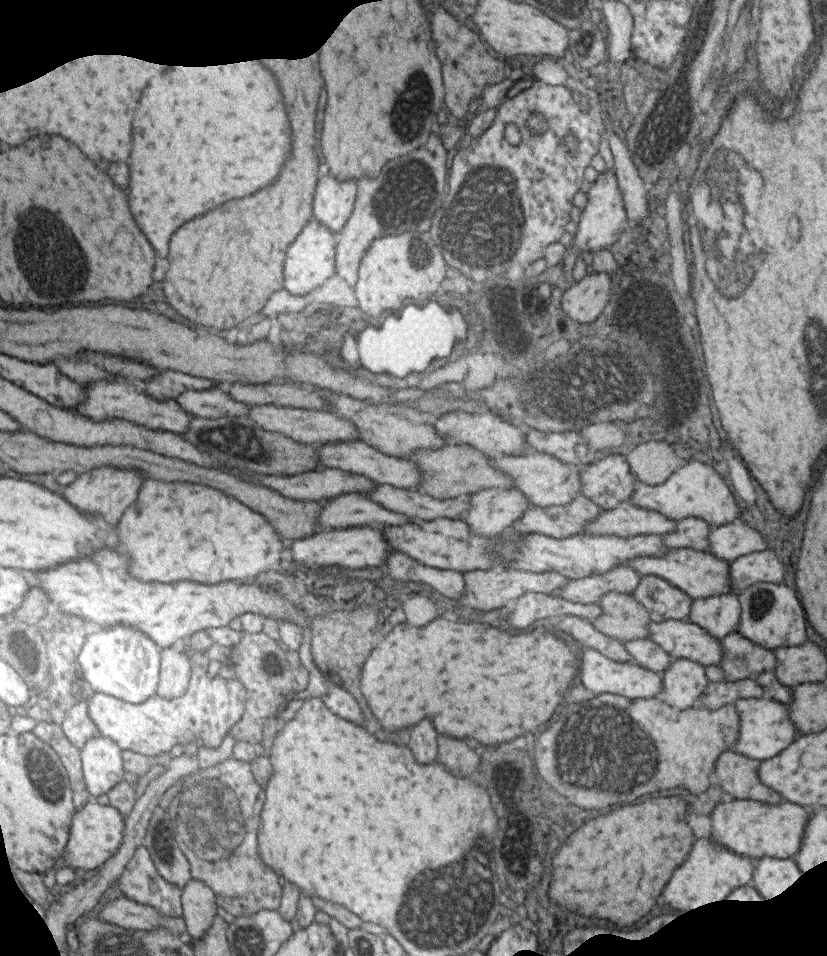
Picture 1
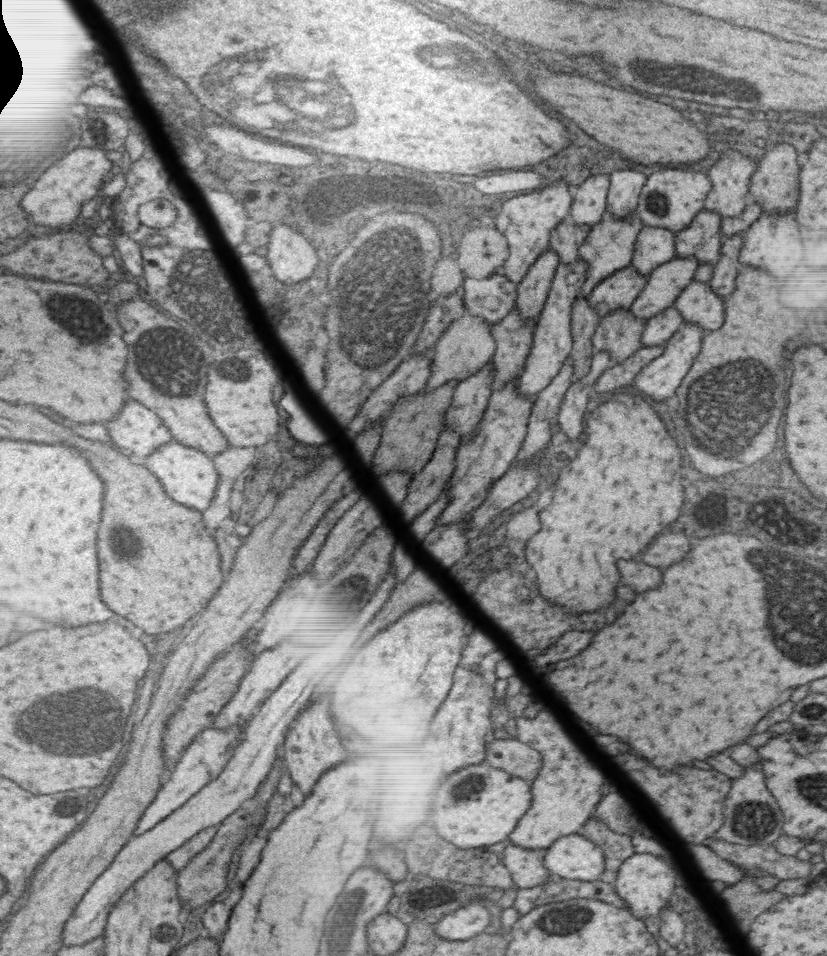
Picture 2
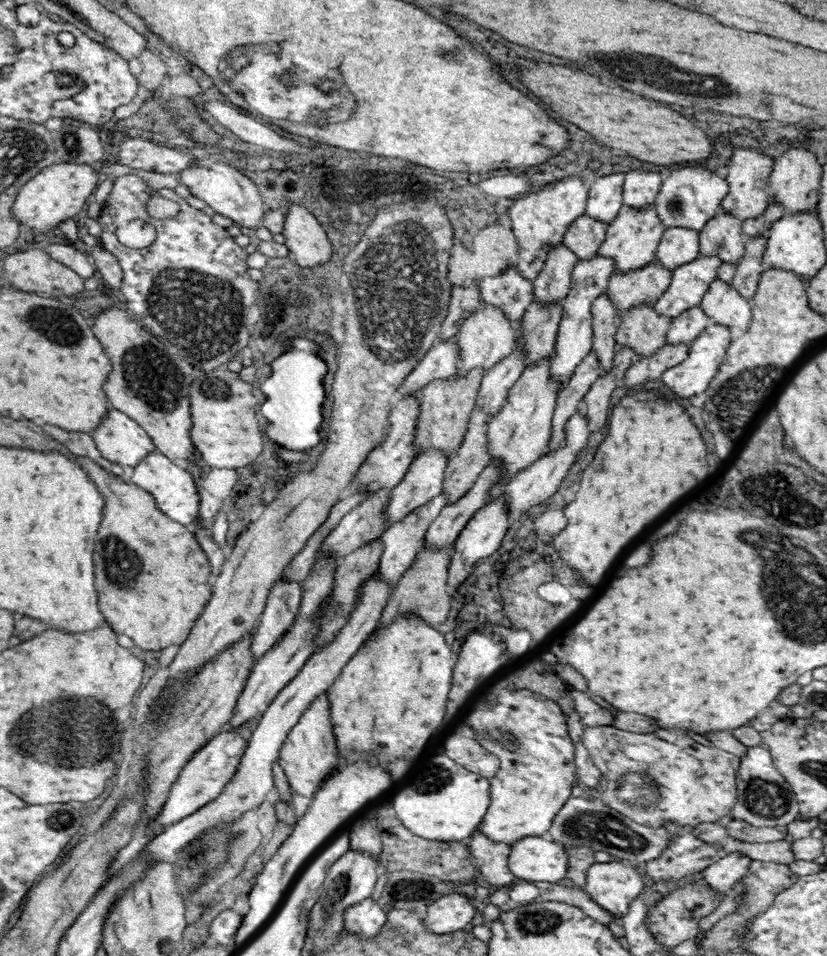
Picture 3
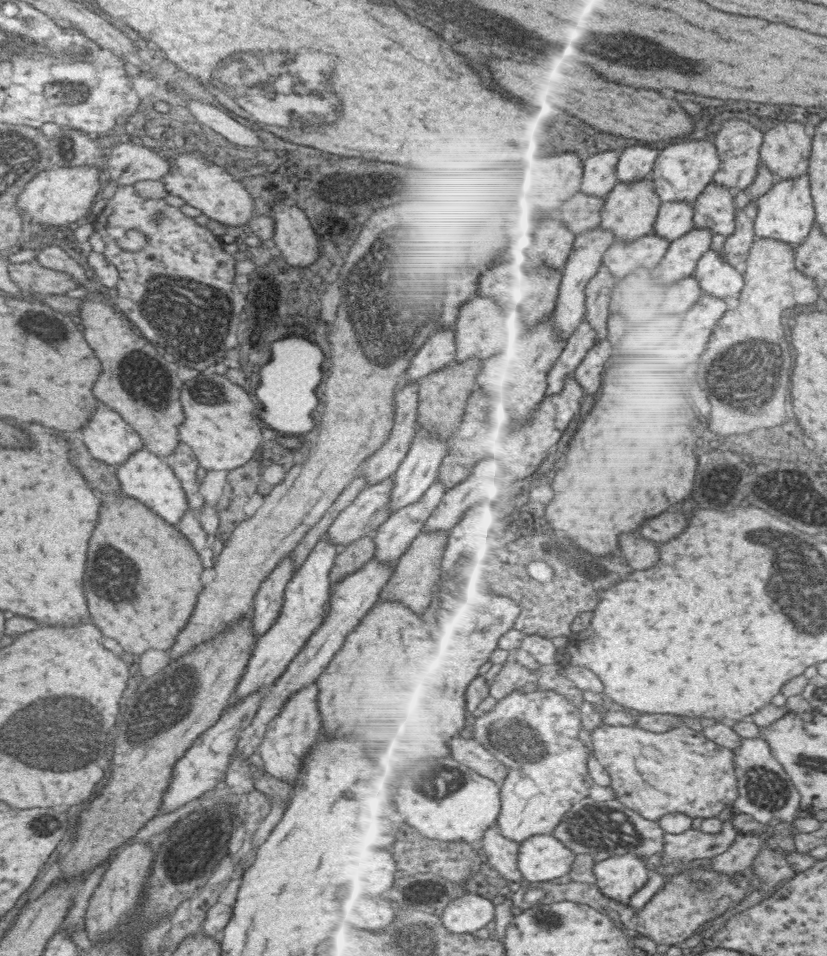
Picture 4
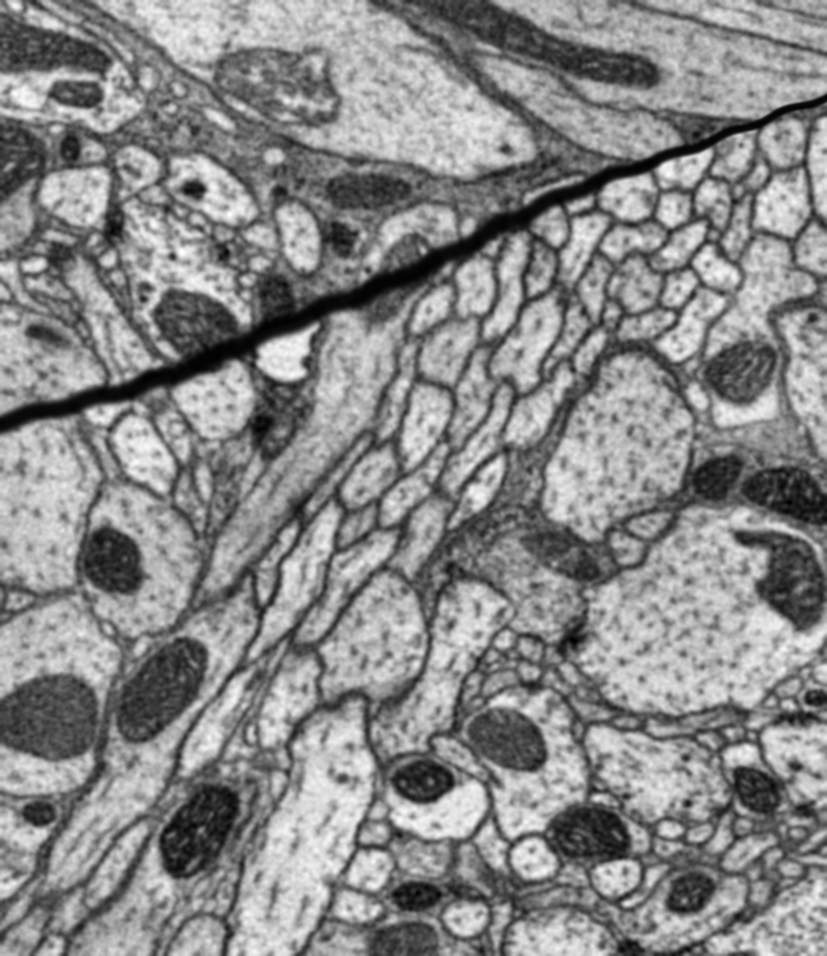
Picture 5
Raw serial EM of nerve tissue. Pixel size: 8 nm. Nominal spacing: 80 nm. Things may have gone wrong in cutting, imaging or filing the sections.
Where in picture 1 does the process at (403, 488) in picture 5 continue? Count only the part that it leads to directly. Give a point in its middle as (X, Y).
(323, 484)

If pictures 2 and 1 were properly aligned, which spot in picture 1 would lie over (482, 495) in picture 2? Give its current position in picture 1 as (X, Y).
(439, 557)

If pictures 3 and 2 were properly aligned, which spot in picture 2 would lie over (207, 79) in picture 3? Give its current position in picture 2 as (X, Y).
(185, 93)

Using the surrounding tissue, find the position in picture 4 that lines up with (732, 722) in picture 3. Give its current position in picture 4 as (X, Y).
(739, 718)

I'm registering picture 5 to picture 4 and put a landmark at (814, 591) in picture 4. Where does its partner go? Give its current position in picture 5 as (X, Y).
(809, 593)

